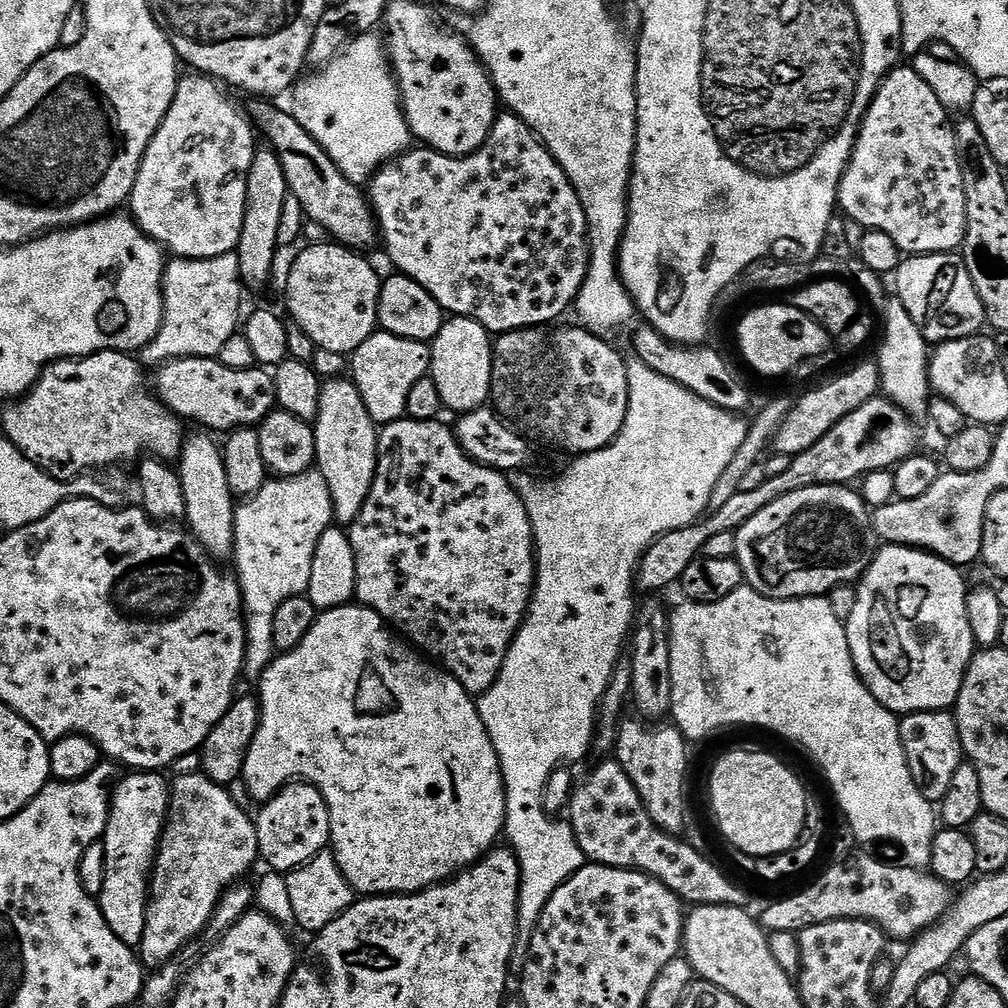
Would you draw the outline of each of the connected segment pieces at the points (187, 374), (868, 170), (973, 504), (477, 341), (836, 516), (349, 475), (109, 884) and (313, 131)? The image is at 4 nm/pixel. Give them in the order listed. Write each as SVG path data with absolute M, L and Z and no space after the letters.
M182 357L167 361L156 376L155 395L185 421L197 420L213 433L259 426L277 407L276 378L267 367L230 370L220 359Z
M897 66L884 77L871 97L856 138L856 149L840 179L838 208L864 230L890 234L901 253L928 256L931 252L956 252L966 234L964 171L956 145L950 112L912 66Z
M991 467L980 472L945 471L922 494L913 500L897 499L896 540L895 543L909 548L918 548L940 556L949 564L965 566L981 559L982 538L984 537L984 518L990 498L998 491L996 476Z
M465 316L449 319L442 326L442 330L431 341L432 367L430 375L434 386L438 386L438 394L442 396L445 409L450 413L463 414L473 412L475 408L485 407L492 395L492 349L493 337L478 322L468 320Z
M815 484L770 502L766 510L758 510L736 533L735 559L744 570L747 587L763 592L771 600L803 600L809 596L827 597L831 588L859 581L872 565L878 543L872 529L873 513L863 495L854 489L842 484Z
M332 378L321 387L320 408L314 421L316 463L320 476L332 495L337 525L350 526L360 516L372 489L378 459L378 425L370 418L362 394L348 378Z
M136 770L115 785L110 807L108 810L108 825L102 837L104 845L104 881L98 897L100 913L106 918L110 930L129 946L139 945L144 927L146 926L146 910L148 909L148 894L150 891L150 877L156 863L156 854L160 836L164 832L164 825L168 815L170 803L170 784L164 781L159 771Z
M360 34L349 43L346 51L336 56L319 69L317 76L303 81L304 89L300 92L300 101L294 107L294 115L304 129L324 147L326 154L353 184L360 186L381 167L395 161L401 154L409 151L414 137L408 126L408 117L402 107L402 93L397 77L390 67L390 56L386 44L376 34Z

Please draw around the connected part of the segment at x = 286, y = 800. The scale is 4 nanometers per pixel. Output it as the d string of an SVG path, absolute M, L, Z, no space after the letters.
M289 782L275 793L276 796L260 813L255 813L254 823L256 826L256 837L260 847L259 859L269 865L271 871L281 874L292 872L301 868L306 862L310 862L329 847L332 831L330 830L330 814L324 801L324 795L314 784L307 782Z

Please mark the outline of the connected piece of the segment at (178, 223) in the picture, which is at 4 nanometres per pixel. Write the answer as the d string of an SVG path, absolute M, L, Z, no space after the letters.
M188 74L188 76L179 81L176 86L176 97L170 106L170 110L166 114L166 118L162 118L162 122L158 126L158 130L154 134L154 138L150 142L150 146L146 150L146 154L140 163L140 169L136 175L136 185L130 197L130 205L132 204L131 215L134 217L140 229L155 240L161 249L167 250L173 257L186 259L210 259L215 256L224 255L227 252L236 252L240 247L240 235L242 234L242 222L246 214L246 190L248 189L248 175L250 174L250 166L256 157L256 149L258 141L252 133L252 128L248 125L248 120L224 97L225 89L221 87L215 79L209 78L203 74Z

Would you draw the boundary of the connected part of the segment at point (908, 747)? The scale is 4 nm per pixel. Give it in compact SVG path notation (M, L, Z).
M948 710L907 713L900 720L900 737L912 776L924 797L933 802L943 800L954 774L965 759L955 715Z

